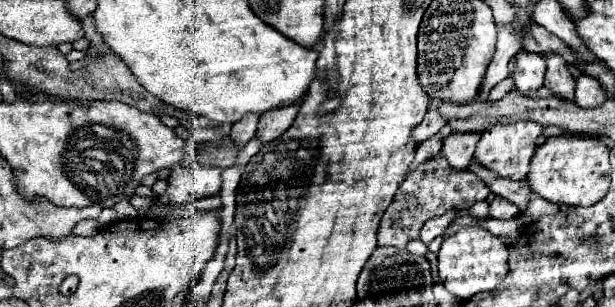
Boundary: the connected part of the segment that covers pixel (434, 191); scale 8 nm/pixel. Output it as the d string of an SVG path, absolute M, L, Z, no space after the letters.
M437 153L435 157L419 163L399 187L393 203L385 211L379 231L377 231L377 245L379 247L407 247L409 241L419 239L419 231L427 219L443 215L449 209L467 209L477 201L485 201L489 195L489 187L471 175L471 171L457 171L449 167L445 155Z

